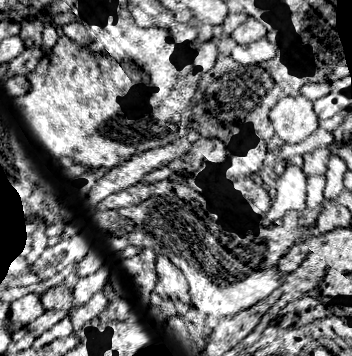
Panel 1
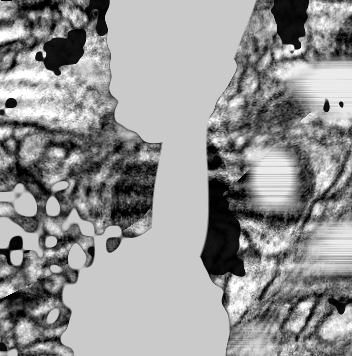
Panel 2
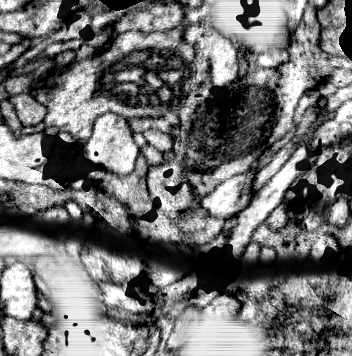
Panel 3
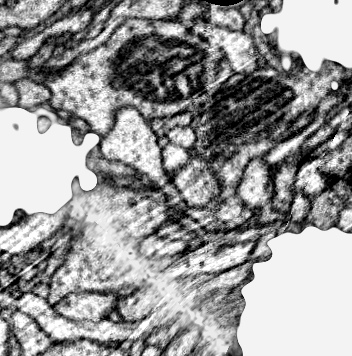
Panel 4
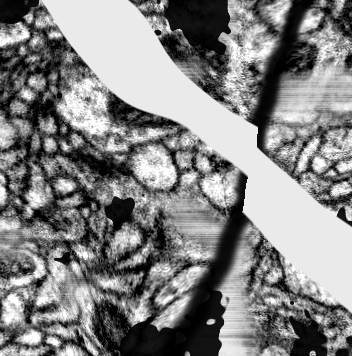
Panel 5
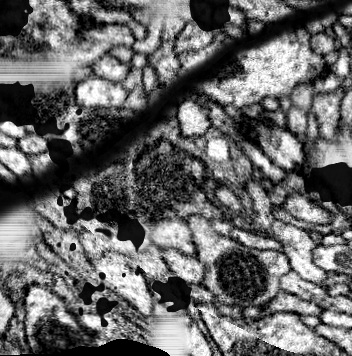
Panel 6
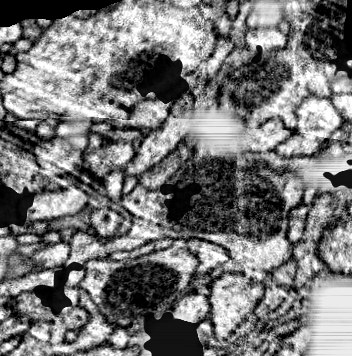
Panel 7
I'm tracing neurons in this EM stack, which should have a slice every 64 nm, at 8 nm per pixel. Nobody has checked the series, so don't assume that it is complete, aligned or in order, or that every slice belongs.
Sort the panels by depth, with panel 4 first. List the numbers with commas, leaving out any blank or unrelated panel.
4, 3, 5, 6, 1, 7, 2

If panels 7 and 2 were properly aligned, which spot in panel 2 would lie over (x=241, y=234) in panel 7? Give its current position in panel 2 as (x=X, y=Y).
(x=264, y=223)

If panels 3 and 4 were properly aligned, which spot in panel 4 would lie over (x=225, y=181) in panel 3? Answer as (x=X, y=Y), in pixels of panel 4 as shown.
(x=253, y=159)

